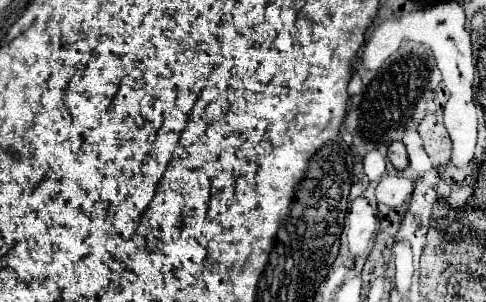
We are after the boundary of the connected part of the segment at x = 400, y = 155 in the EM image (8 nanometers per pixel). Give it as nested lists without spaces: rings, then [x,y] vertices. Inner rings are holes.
[[[393,141],[393,143],[387,147],[387,155],[389,155],[389,161],[391,161],[397,169],[405,169],[407,163],[409,163],[405,145],[403,145],[401,141]]]

